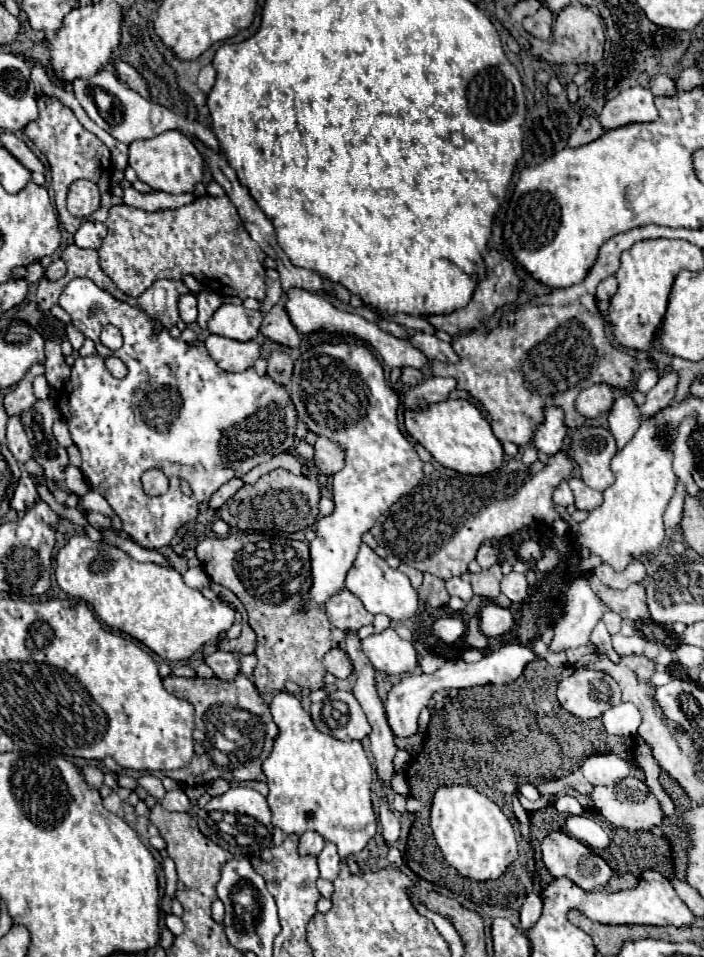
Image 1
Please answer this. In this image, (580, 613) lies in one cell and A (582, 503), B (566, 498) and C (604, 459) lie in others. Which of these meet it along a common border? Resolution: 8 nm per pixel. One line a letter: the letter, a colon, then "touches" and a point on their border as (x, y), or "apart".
A: apart
B: apart
C: apart

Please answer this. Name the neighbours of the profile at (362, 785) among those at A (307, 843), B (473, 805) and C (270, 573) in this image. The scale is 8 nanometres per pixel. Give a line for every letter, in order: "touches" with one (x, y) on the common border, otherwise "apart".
A: touches (315, 831)
B: apart
C: touches (278, 691)

